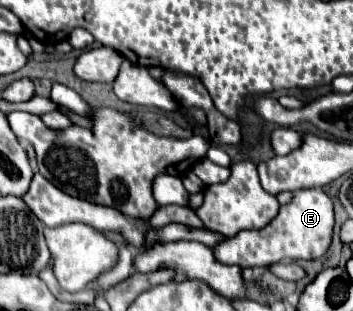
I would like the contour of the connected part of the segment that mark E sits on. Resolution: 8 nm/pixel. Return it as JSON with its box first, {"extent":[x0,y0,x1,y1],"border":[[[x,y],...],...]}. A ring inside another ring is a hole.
{"extent":[214,188,334,282],"border":[[[318,188],[300,189],[294,191],[294,204],[280,206],[278,216],[262,230],[242,230],[234,238],[226,238],[222,244],[214,248],[214,256],[222,264],[238,264],[242,268],[256,268],[256,266],[270,266],[272,274],[276,274],[282,280],[298,282],[306,276],[306,270],[298,266],[296,262],[286,264],[284,260],[311,260],[320,258],[328,249],[332,240],[332,228],[334,228],[334,208],[332,200]],[[304,240],[308,240],[310,246],[304,246]]]}

